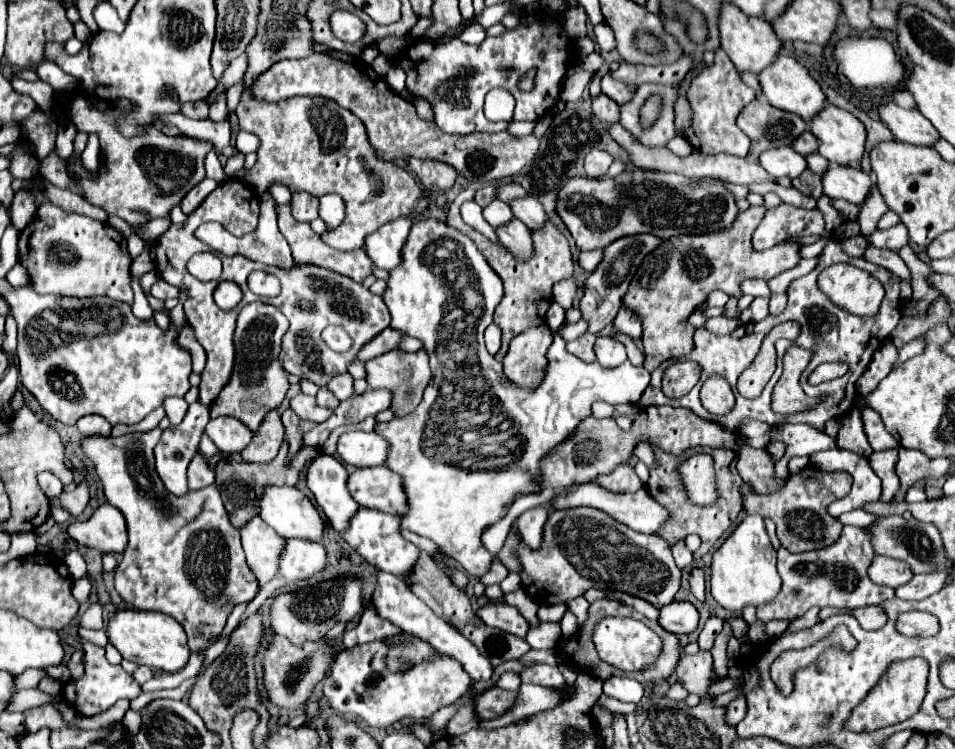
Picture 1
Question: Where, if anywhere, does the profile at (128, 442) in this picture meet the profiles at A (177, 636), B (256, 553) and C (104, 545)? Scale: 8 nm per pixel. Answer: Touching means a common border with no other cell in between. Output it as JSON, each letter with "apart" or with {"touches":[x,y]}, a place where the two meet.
{"A":{"touches":[171,617]},"B":{"touches":[246,559]},"C":{"touches":[125,523]}}

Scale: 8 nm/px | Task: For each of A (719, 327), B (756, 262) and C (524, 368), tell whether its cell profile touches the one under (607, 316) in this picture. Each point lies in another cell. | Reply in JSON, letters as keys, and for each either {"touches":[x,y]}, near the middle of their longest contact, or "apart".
{"A":"apart","B":{"touches":[637,270]},"C":"apart"}

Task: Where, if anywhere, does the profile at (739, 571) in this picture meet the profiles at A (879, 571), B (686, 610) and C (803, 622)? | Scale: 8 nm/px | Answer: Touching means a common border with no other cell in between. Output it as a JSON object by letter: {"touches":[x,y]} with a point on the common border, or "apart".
{"A":"apart","B":"apart","C":"apart"}

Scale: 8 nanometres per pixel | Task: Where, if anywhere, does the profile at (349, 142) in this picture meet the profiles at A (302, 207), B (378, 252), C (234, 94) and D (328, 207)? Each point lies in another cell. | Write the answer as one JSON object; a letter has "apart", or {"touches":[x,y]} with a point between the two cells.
{"A":{"touches":[306,191]},"B":{"touches":[386,223]},"C":{"touches":[239,99]},"D":{"touches":[344,207]}}

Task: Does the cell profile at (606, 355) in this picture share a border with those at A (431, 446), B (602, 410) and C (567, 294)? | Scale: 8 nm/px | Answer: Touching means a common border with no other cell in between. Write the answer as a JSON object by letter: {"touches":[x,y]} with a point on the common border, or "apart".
{"A":{"touches":[610,367]},"B":"apart","C":"apart"}

